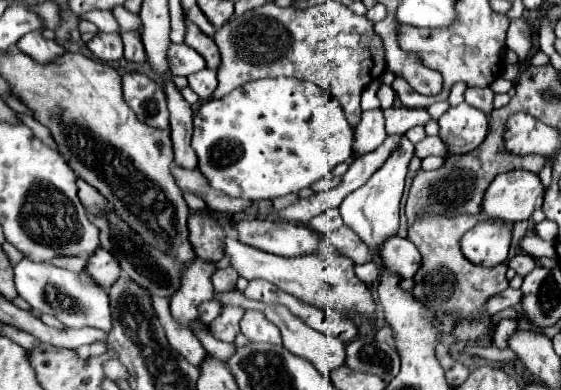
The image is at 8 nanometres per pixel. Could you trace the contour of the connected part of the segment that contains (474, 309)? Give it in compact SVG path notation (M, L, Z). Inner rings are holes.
M431 216L419 220L409 228L409 240L417 246L421 252L421 268L413 276L413 298L433 310L433 312L445 312L445 314L457 314L457 322L453 328L453 334L457 340L469 342L479 338L493 338L497 324L493 322L493 316L487 314L487 304L493 296L503 292L509 286L509 280L505 276L507 264L497 264L493 268L473 264L469 262L461 252L461 238L465 230L473 228L483 216L457 216L457 218L445 218L445 216Z

